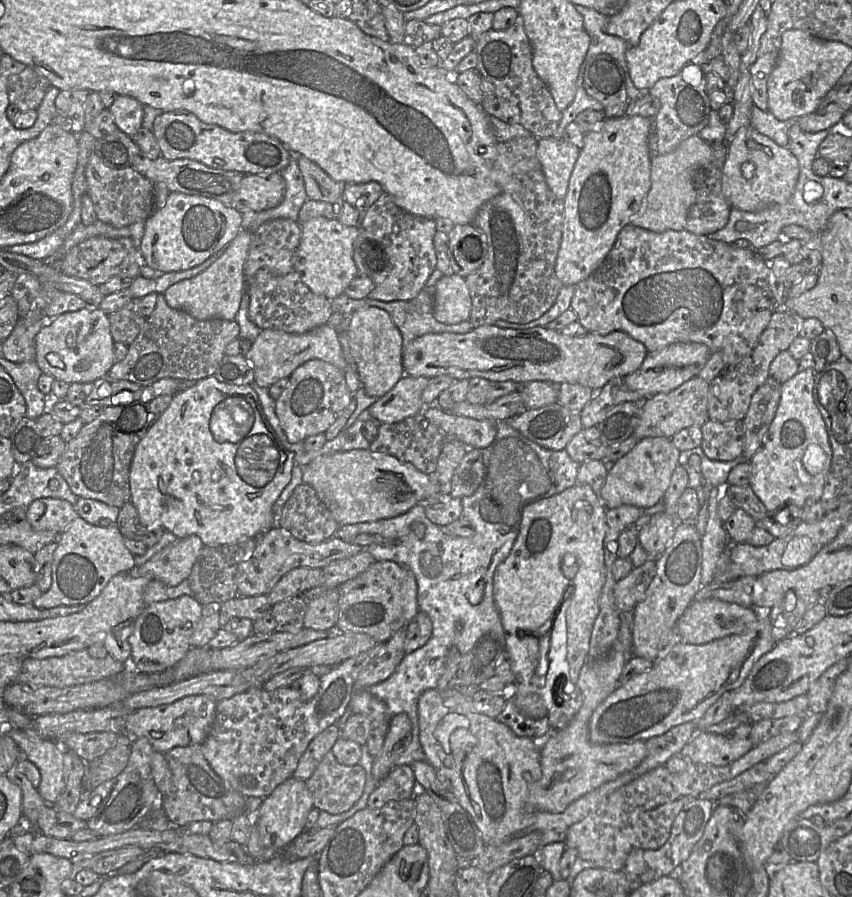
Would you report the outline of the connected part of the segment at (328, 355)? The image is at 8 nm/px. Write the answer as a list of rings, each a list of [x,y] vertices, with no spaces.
[[[328,323],[302,334],[274,329],[262,330],[245,357],[254,370],[254,382],[264,388],[269,388],[282,378],[288,378],[297,367],[308,360],[320,359],[342,371],[348,366],[343,356],[339,334]]]

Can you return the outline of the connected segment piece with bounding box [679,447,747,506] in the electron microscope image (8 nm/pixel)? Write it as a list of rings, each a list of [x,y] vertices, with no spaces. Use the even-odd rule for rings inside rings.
[[[701,447],[682,451],[679,456],[679,465],[687,471],[689,487],[696,491],[701,506],[708,503],[713,488],[728,485],[729,473],[743,462],[747,461],[742,456],[728,462],[710,460]],[[694,454],[701,458],[701,473],[696,472],[689,464],[689,459]]]

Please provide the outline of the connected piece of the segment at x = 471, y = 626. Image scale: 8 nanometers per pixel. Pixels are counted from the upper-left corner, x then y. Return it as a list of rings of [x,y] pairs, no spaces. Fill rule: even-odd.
[[[507,421],[497,422],[496,437],[488,447],[482,450],[482,454],[485,466],[484,480],[471,496],[462,498],[462,518],[467,519],[474,527],[475,534],[472,537],[453,537],[446,534],[441,528],[443,526],[437,526],[427,518],[423,504],[417,504],[406,513],[396,517],[341,525],[334,536],[351,543],[359,534],[379,534],[388,540],[393,540],[388,547],[370,544],[363,550],[368,551],[376,561],[393,561],[413,572],[418,586],[419,608],[429,616],[432,622],[432,635],[428,642],[417,650],[407,653],[389,678],[367,688],[373,696],[387,705],[392,716],[406,713],[411,720],[412,739],[396,759],[395,767],[426,760],[419,738],[418,699],[424,691],[437,687],[438,680],[444,673],[449,650],[455,646],[462,655],[468,654],[485,633],[494,634],[502,645],[505,645],[505,632],[494,600],[493,577],[498,565],[509,555],[519,534],[524,508],[529,504],[559,494],[578,483],[581,464],[574,461],[566,449],[554,451],[544,448],[527,439],[512,428]],[[413,522],[421,522],[425,525],[425,536],[422,539],[417,538],[411,531],[410,526]]]

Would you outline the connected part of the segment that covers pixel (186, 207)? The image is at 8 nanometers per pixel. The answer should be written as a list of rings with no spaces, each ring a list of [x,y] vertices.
[[[170,192],[167,201],[145,221],[139,250],[147,266],[160,274],[188,270],[226,247],[242,228],[242,213],[222,202],[180,192]]]

